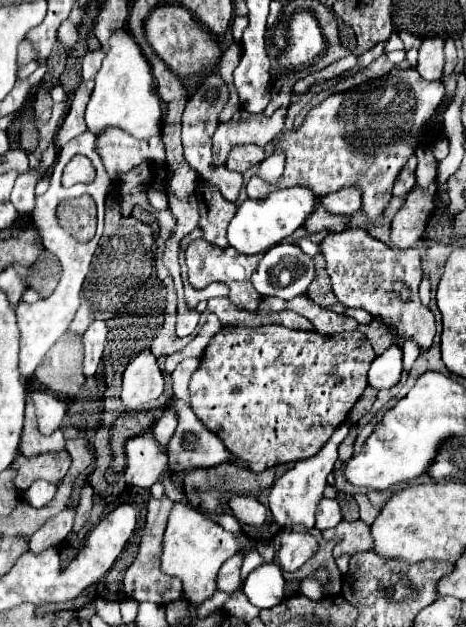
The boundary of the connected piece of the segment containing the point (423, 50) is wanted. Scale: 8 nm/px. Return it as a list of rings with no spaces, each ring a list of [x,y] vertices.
[[[433,37],[433,39],[423,39],[421,41],[419,63],[417,63],[415,69],[427,81],[441,79],[441,69],[443,69],[443,63],[445,63],[443,45],[445,45],[445,41],[441,37]]]

